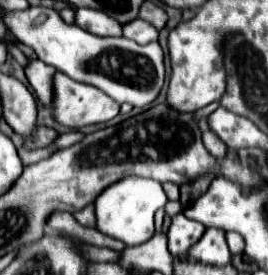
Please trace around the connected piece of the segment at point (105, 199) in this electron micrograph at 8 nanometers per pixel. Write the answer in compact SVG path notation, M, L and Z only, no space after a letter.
M127 175L107 189L95 199L95 213L97 213L97 229L109 237L125 241L129 247L141 245L149 241L155 233L155 213L167 205L167 193L163 185L149 177L133 177Z

